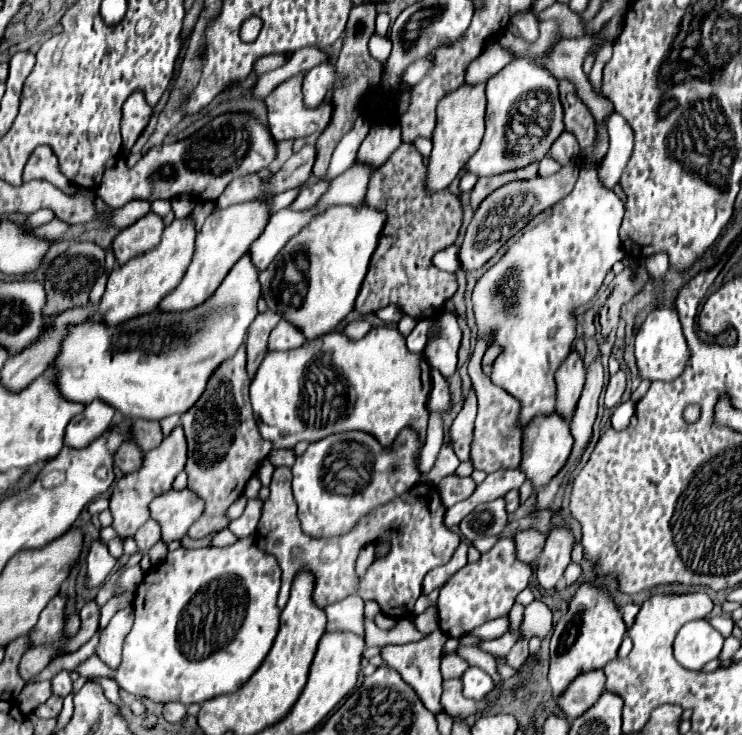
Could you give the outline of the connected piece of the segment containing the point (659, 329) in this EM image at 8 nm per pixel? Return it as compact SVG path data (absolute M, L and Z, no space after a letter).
M655 307L640 326L636 334L636 362L642 380L674 380L684 370L688 360L688 346L682 336L680 320L676 309L668 307Z

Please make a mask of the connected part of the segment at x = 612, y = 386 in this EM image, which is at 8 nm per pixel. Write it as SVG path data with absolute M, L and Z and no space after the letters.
M618 372L610 378L608 386L606 386L606 392L604 396L604 404L606 408L614 408L620 404L620 398L624 394L624 388L626 388L626 378L624 378L624 372Z

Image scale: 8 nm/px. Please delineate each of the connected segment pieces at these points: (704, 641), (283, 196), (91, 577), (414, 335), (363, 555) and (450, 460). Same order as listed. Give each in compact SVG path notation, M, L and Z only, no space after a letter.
M692 620L680 628L674 640L674 658L686 670L700 670L706 662L718 658L722 642L722 634L706 620Z
M302 186L292 188L292 190L284 190L284 192L276 194L276 196L272 198L272 202L270 202L270 212L276 212L276 210L282 210L282 208L288 208L288 206L296 200L296 196L300 194L300 190L302 190Z
M94 542L90 552L88 552L88 558L86 558L86 588L88 590L94 590L94 588L100 588L108 576L114 572L114 566L116 566L116 558L110 556L108 548L102 544L102 542Z
M418 320L416 328L406 338L410 352L422 352L426 346L426 334L428 334L428 320Z
M364 546L364 550L358 554L356 561L356 573L359 578L363 577L367 568L372 564L372 560L374 560L372 550L374 550L374 546Z
M444 432L444 444L442 444L442 450L440 450L440 454L436 458L436 464L428 474L420 476L420 484L428 482L430 486L436 486L436 484L440 484L442 478L450 476L456 468L458 468L458 458L456 458L456 454L452 450L450 432Z

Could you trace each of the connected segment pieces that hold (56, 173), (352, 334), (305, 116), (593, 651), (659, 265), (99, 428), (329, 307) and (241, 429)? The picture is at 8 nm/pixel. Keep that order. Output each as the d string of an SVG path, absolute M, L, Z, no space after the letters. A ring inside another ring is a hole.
M38 146L26 168L24 168L24 176L22 176L24 182L30 182L30 180L46 180L50 184L54 184L56 188L64 190L66 194L76 194L78 192L78 186L72 184L66 176L62 176L60 168L58 168L58 160L56 156L52 156L50 148L48 146Z
M354 320L354 322L350 322L350 324L344 328L344 334L346 334L348 338L352 338L352 340L358 340L358 338L364 338L364 336L370 332L370 328L372 328L370 322L366 322L366 320Z
M304 72L288 78L286 82L282 82L280 86L276 86L270 96L266 98L266 106L268 106L268 128L270 134L276 142L280 140L296 140L296 138L306 138L314 132L322 132L332 116L334 104L332 100L324 100L318 108L306 108L304 100L302 100L302 82L304 82Z
M590 582L580 584L568 604L568 612L564 614L564 618L558 620L550 642L548 678L552 686L552 696L560 696L560 692L564 692L564 686L568 686L580 672L604 668L604 664L614 660L624 634L626 624L622 620L622 612L614 598L608 594L608 590Z
M654 254L646 260L646 270L650 272L652 278L658 278L662 274L666 274L668 270L668 258L664 254Z
M102 400L90 402L82 414L70 420L66 428L66 438L64 438L66 446L72 446L72 448L88 446L96 436L100 436L100 432L106 432L112 426L114 414L116 410L106 402Z
M366 204L360 208L354 206L328 206L324 212L318 212L278 254L278 258L258 274L262 296L270 310L278 312L290 324L296 324L306 340L332 332L346 314L354 308L360 284L366 276L368 262L372 252L378 246L378 236L386 224L386 214L374 210ZM304 252L308 266L304 270L306 286L296 284L296 278L288 276L288 256Z
M240 346L234 358L220 366L212 376L204 396L180 418L188 444L188 460L184 468L188 474L188 490L204 500L202 516L188 530L190 538L204 538L228 528L228 506L242 496L246 482L272 450L272 444L268 444L258 432L248 400L248 386L246 348Z

